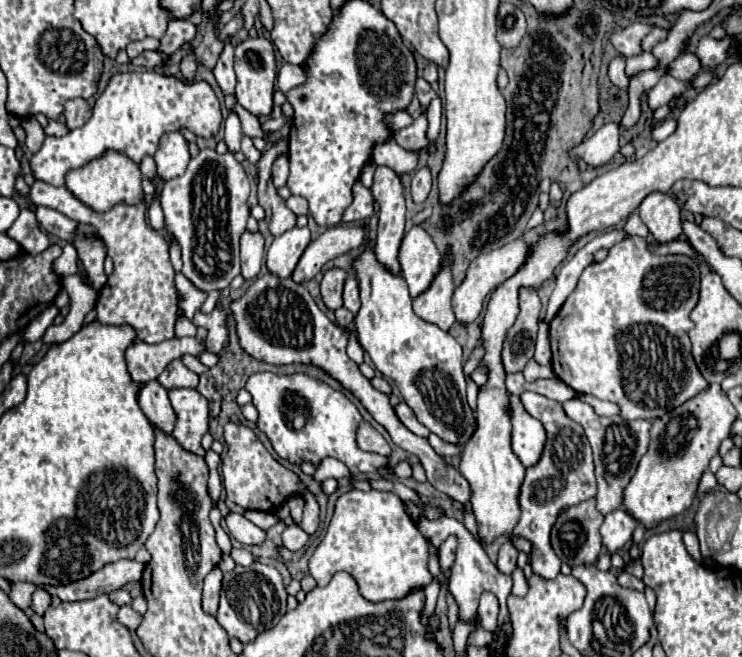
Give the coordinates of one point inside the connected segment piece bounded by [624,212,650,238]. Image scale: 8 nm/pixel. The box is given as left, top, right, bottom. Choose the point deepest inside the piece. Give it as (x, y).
(634, 225)

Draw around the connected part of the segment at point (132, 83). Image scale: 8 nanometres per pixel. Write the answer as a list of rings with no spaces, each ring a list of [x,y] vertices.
[[[154,70],[120,72],[112,76],[106,90],[96,100],[92,118],[82,128],[70,130],[62,138],[48,136],[40,152],[32,156],[30,166],[36,180],[64,186],[64,174],[68,170],[82,168],[88,162],[102,158],[108,150],[120,152],[134,164],[140,164],[144,156],[154,156],[162,134],[184,126],[196,136],[212,138],[216,136],[220,124],[220,104],[206,82],[182,84],[174,76],[164,76]]]

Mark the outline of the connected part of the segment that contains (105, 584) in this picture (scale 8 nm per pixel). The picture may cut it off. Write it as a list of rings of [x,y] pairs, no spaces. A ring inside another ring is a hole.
[[[118,560],[102,568],[102,572],[94,572],[94,576],[88,576],[86,580],[46,590],[60,600],[90,600],[100,594],[110,594],[128,582],[138,582],[142,578],[142,570],[144,564],[136,560]]]

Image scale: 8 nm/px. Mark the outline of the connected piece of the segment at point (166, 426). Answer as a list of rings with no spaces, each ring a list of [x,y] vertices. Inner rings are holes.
[[[148,380],[142,384],[138,390],[138,404],[152,424],[158,424],[162,432],[170,432],[174,426],[174,410],[170,408],[166,388],[158,380]]]

